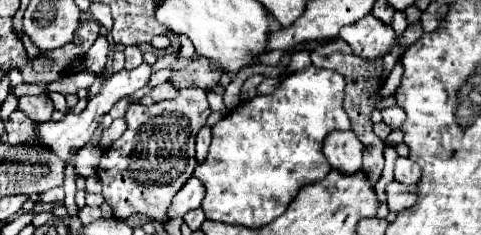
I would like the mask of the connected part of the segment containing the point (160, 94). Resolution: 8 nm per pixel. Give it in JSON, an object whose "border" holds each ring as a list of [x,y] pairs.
{"border":[[[167,81],[167,83],[163,83],[163,85],[157,85],[157,87],[151,91],[151,95],[141,97],[139,103],[143,103],[143,105],[153,105],[153,103],[159,103],[159,101],[165,101],[165,99],[173,99],[173,97],[177,97],[177,95],[179,95],[179,89],[173,89],[173,83]]]}

